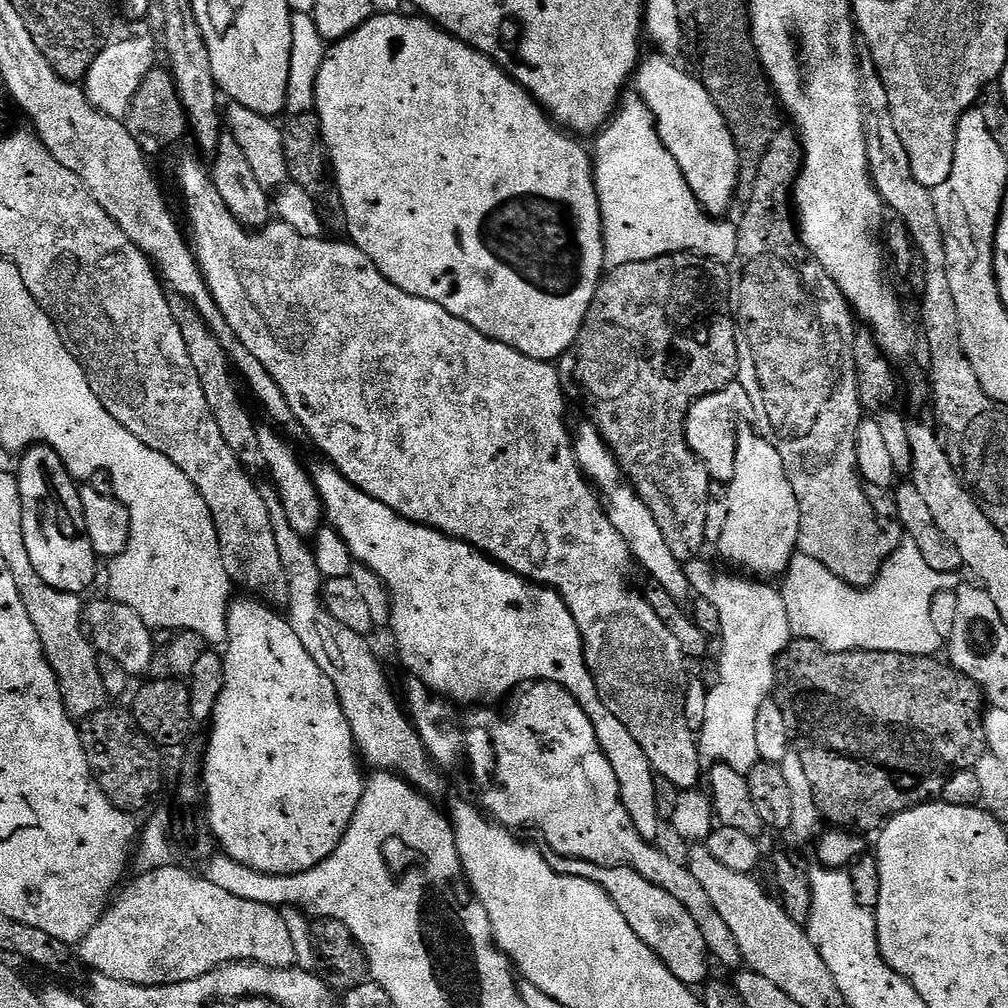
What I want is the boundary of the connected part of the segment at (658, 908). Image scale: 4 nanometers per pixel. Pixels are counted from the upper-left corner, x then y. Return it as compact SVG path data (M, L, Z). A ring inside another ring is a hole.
M557 855L551 857L550 863L552 869L563 876L581 876L606 890L614 906L622 910L622 918L630 922L630 930L634 930L634 934L638 934L638 938L646 942L646 946L650 946L654 954L658 954L658 958L668 967L670 974L674 974L674 978L689 986L703 985L709 979L710 957L706 942L702 938L702 930L698 930L698 922L690 918L686 906L682 906L678 898L666 894L666 890L654 886L654 882L642 878L642 874L627 866L603 868L588 860L571 861L567 856Z

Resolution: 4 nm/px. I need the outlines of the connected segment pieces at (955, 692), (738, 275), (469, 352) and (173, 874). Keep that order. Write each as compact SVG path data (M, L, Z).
M793 638L776 659L774 699L778 702L778 706L782 706L782 718L786 718L788 739L798 758L802 758L806 779L810 782L810 790L814 790L814 802L821 817L829 825L851 830L857 834L869 834L868 832L872 831L875 833L899 812L917 808L919 804L927 804L933 798L939 797L949 774L961 772L963 768L975 769L976 763L986 755L982 715L986 708L984 693L970 678L966 678L958 669L940 658L907 656L893 652L828 652L820 648L818 642Z
M781 127L774 134L774 142L770 142L768 153L762 158L758 166L758 178L754 178L754 190L747 196L744 208L744 217L738 220L736 233L738 234L738 250L730 265L730 291L732 294L732 311L736 321L736 339L738 341L738 383L742 390L746 390L751 411L756 411L756 424L761 436L778 454L782 454L784 468L790 478L790 486L794 486L794 494L798 498L800 507L800 533L796 543L799 555L814 558L830 570L842 582L855 588L868 588L876 581L880 567L887 562L890 554L905 539L904 527L900 525L895 499L885 489L865 485L864 479L856 468L856 431L862 419L860 395L858 394L858 378L854 370L854 338L858 331L857 321L854 319L852 306L842 294L838 282L830 278L830 274L808 252L808 247L800 240L797 221L794 219L794 189L796 179L800 176L800 168L804 164L804 147L800 144L799 135L791 127Z
M196 160L181 162L180 192L184 195L188 220L192 223L190 240L194 245L196 260L200 263L208 289L212 291L214 302L218 302L218 310L222 310L226 322L230 322L230 330L238 334L246 350L250 350L250 354L254 354L254 358L258 358L267 373L274 378L298 423L307 432L307 439L316 443L317 450L324 455L323 459L337 468L354 487L361 488L366 495L390 506L390 510L394 510L402 518L466 542L525 580L543 584L545 588L556 591L562 602L566 602L570 614L574 614L574 622L584 643L584 661L596 683L598 698L602 698L606 710L610 710L610 714L614 714L614 718L618 718L618 722L622 722L622 726L626 726L626 730L634 734L634 742L642 746L642 754L646 754L655 775L674 782L678 789L695 789L699 785L696 783L699 780L701 783L702 780L702 749L697 733L686 722L686 694L690 683L688 672L684 669L686 657L682 654L678 641L674 639L674 634L666 630L666 622L662 622L662 618L654 614L647 595L643 591L635 592L632 589L634 557L630 546L610 522L601 497L576 461L574 436L570 431L570 424L568 428L564 421L564 388L560 385L557 365L547 360L535 360L502 342L482 335L474 330L474 326L462 322L462 318L454 318L454 314L438 306L438 302L406 294L406 290L387 280L378 266L374 266L371 258L351 242L343 244L340 240L328 240L329 238L302 238L298 230L283 222L273 222L259 230L244 228L236 221L234 214L230 214L230 206L222 202L222 194L218 194L218 186L214 186L209 169L205 165L203 168Z
M176 867L140 872L137 880L129 879L119 889L118 895L104 909L102 918L78 945L81 961L87 967L89 964L93 973L118 982L130 982L134 986L158 986L190 982L224 964L237 964L239 960L271 968L291 968L295 965L293 941L279 909L262 902L246 902L246 898L237 898L227 890L214 886L214 882L203 875L195 876L184 868Z

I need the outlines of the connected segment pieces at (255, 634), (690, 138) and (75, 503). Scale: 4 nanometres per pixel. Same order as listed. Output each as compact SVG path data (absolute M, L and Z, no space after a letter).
M240 598L233 599L228 606L228 638L222 648L222 655L224 657L224 689L218 698L218 704L212 715L210 721L210 729L212 733L206 736L206 751L204 754L204 771L202 773L204 778L204 795L206 797L206 811L208 814L208 824L212 828L212 835L215 843L218 845L219 851L223 855L228 856L231 860L242 862L242 866L250 866L255 872L265 872L266 874L274 874L275 876L294 876L298 872L305 872L310 870L316 864L322 863L330 854L334 854L334 850L340 844L340 839L346 834L346 830L350 826L350 822L354 818L354 814L358 810L358 802L364 793L365 777L360 776L360 768L362 769L361 761L358 759L356 750L356 743L352 737L350 730L350 722L346 722L346 714L340 705L338 694L334 690L334 682L330 682L330 678L326 678L326 674L322 674L322 670L318 670L318 662L314 662L314 658L310 658L310 653L306 651L306 646L302 646L302 638L298 638L298 634L294 634L291 623L283 615L280 616L275 607L269 606L255 598L244 598L248 600L240 600Z
M653 54L637 67L634 88L656 119L656 129L662 142L682 170L690 190L705 212L713 218L729 214L732 195L738 192L740 152L723 114L714 106L714 98L706 86L691 71L675 68L669 57Z
M36 444L19 457L22 490L22 534L26 534L26 551L38 570L38 578L63 592L84 594L96 580L98 557L86 534L82 498L77 481L52 448Z

